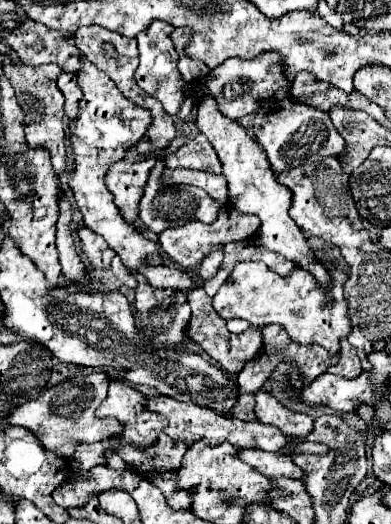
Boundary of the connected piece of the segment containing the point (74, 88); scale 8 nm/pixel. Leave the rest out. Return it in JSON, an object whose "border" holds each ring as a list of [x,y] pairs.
{"border":[[[62,73],[58,77],[58,87],[62,91],[62,95],[66,97],[66,105],[64,105],[64,111],[66,111],[66,117],[74,119],[78,115],[78,103],[82,99],[82,91],[76,83],[76,75],[74,73]]]}

